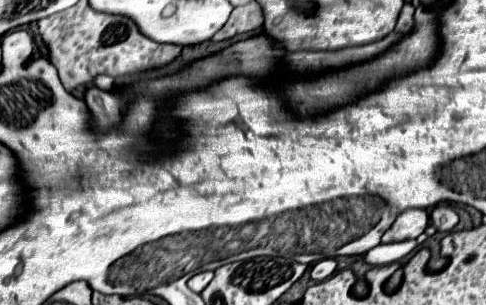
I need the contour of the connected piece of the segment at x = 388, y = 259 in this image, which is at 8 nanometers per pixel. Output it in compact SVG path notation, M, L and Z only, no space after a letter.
M402 241L402 243L388 243L388 245L378 245L376 249L370 249L368 255L364 255L364 261L370 267L386 267L392 263L398 263L406 255L418 249L416 241Z

